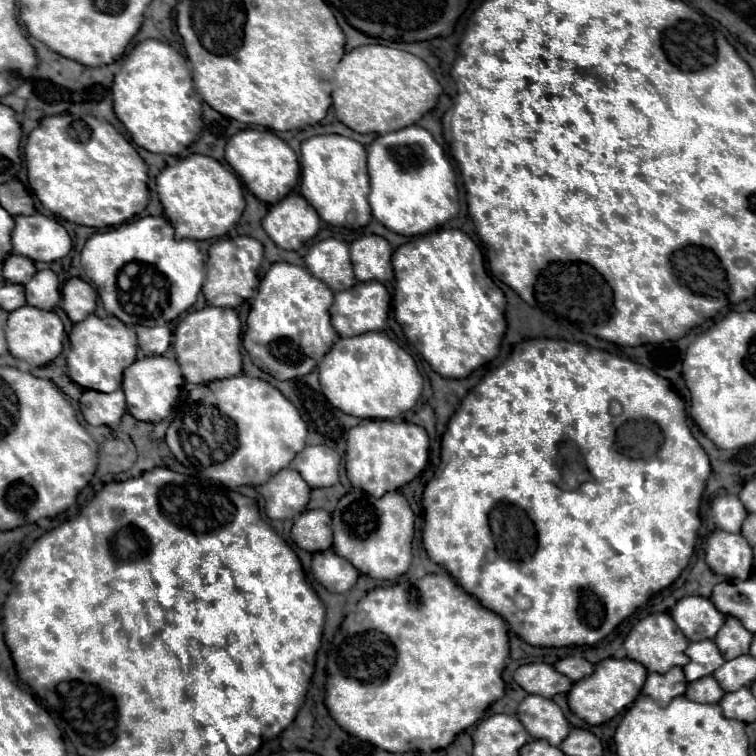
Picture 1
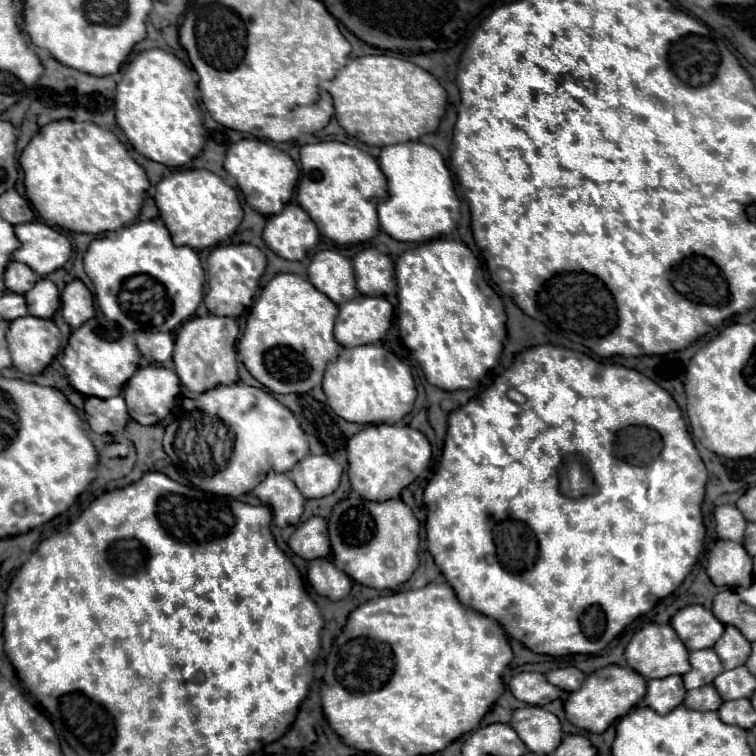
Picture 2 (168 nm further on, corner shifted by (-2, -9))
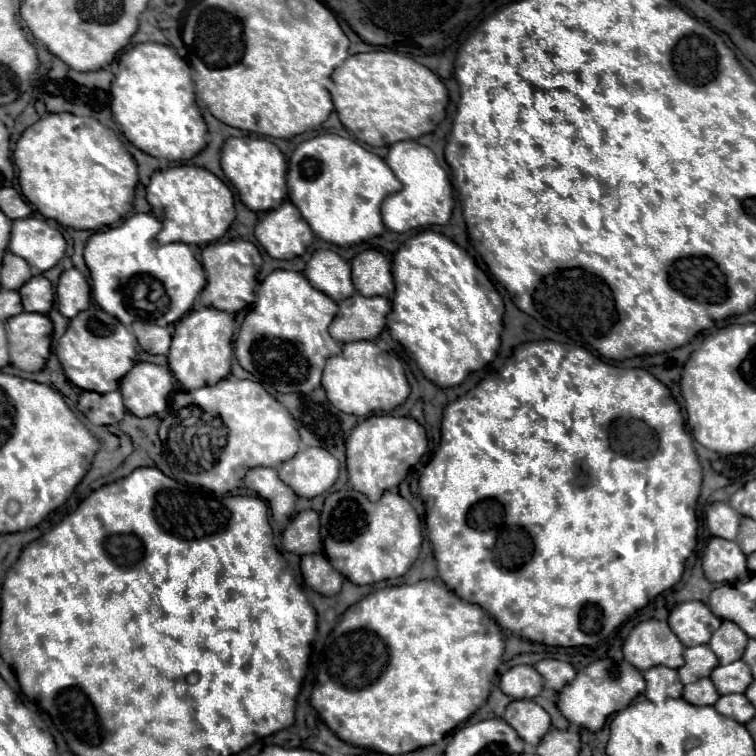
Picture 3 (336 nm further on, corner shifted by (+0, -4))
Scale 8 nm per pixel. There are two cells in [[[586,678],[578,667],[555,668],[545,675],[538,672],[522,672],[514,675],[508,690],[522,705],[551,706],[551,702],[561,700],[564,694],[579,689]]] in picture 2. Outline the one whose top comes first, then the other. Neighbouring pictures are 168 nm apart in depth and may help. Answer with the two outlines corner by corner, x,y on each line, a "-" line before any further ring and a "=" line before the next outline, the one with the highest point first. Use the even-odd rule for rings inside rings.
568,666
548,671
545,678
556,688
562,689
563,694
570,694
579,689
586,676
578,667
=
522,672
514,675
507,686
508,690
522,705
551,706
551,702
564,697
562,689
549,683
545,675
538,672

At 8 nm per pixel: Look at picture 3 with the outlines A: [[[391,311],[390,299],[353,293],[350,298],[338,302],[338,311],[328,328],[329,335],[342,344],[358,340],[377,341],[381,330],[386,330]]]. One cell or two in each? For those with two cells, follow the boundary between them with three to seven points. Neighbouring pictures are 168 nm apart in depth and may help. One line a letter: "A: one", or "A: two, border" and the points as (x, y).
A: one

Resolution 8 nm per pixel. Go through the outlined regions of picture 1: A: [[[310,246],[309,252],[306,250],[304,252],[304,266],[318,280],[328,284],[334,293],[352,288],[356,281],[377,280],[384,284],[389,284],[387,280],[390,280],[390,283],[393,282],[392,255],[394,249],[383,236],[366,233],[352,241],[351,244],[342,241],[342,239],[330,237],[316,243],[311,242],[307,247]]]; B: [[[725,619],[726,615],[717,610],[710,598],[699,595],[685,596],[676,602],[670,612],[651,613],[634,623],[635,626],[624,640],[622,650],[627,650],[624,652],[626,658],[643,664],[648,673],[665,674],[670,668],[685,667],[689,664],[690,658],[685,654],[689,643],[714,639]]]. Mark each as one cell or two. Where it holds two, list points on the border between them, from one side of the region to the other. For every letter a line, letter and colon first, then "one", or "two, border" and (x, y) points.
A: two, border (350, 244), (349, 256), (356, 280)
B: two, border (669, 612), (673, 622), (690, 641)

